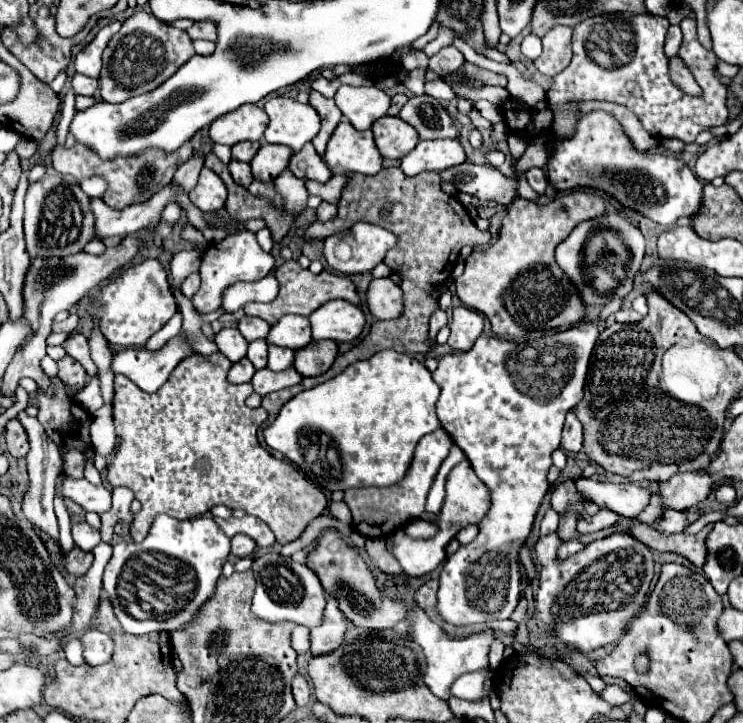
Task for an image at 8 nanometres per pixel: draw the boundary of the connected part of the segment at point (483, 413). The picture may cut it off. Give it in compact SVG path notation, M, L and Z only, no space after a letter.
M582 322L578 326L572 326L564 332L556 332L556 334L550 334L550 336L544 336L544 338L538 338L538 340L532 340L532 342L526 342L526 344L520 344L520 342L508 342L508 340L500 340L500 338L486 338L486 336L480 336L476 340L476 344L466 350L466 352L454 352L454 354L448 354L448 356L442 356L438 360L438 368L432 372L432 378L434 382L440 386L440 398L436 402L436 412L438 412L438 420L442 424L442 428L452 436L452 440L464 450L466 458L470 460L476 476L492 490L492 506L488 510L488 514L478 522L480 526L480 538L476 538L474 542L466 544L466 546L460 546L452 556L446 558L444 562L444 568L440 572L440 588L438 588L438 612L440 616L448 622L448 624L454 624L454 626L468 626L468 624L478 624L478 622L492 622L492 620L502 620L502 618L510 618L510 614L514 612L514 608L518 606L518 598L520 598L520 570L518 570L518 554L520 554L520 548L526 540L526 536L530 534L532 530L532 522L534 522L534 516L536 516L536 510L540 506L540 502L544 500L550 484L546 480L546 472L548 468L552 466L552 460L550 460L550 454L560 446L560 432L562 432L562 426L564 426L564 416L568 410L572 410L584 396L584 380L586 380L586 370L588 370L588 360L590 360L590 354L592 354L592 348L594 348L594 342L598 338L598 328L592 324L592 322Z

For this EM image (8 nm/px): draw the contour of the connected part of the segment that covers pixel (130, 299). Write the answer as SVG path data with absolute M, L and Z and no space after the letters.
M144 260L140 264L126 266L92 300L92 308L88 312L92 316L100 316L100 330L112 346L144 346L148 338L156 334L176 312L176 302L164 266L158 260Z

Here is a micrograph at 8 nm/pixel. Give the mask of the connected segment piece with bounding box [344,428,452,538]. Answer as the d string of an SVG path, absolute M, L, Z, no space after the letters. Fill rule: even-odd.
M438 428L436 432L424 436L418 442L416 452L414 452L414 460L412 460L404 480L400 480L398 484L386 486L386 488L350 488L350 490L346 490L344 502L348 504L348 508L352 512L352 528L366 538L382 538L382 536L388 536L394 530L402 528L410 520L420 518L420 514L424 514L426 494L434 482L434 476L436 476L440 464L448 456L450 446L452 446L450 436L442 428ZM362 524L376 526L378 530L362 530Z

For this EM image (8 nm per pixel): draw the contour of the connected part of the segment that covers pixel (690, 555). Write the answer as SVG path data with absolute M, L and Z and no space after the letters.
M709 523L696 534L664 536L658 530L654 530L652 526L642 524L642 530L646 530L646 534L632 534L632 536L638 538L640 542L644 542L652 550L674 552L674 554L680 554L686 560L690 560L694 566L702 566L704 564L704 538L708 536L713 526L713 523Z

